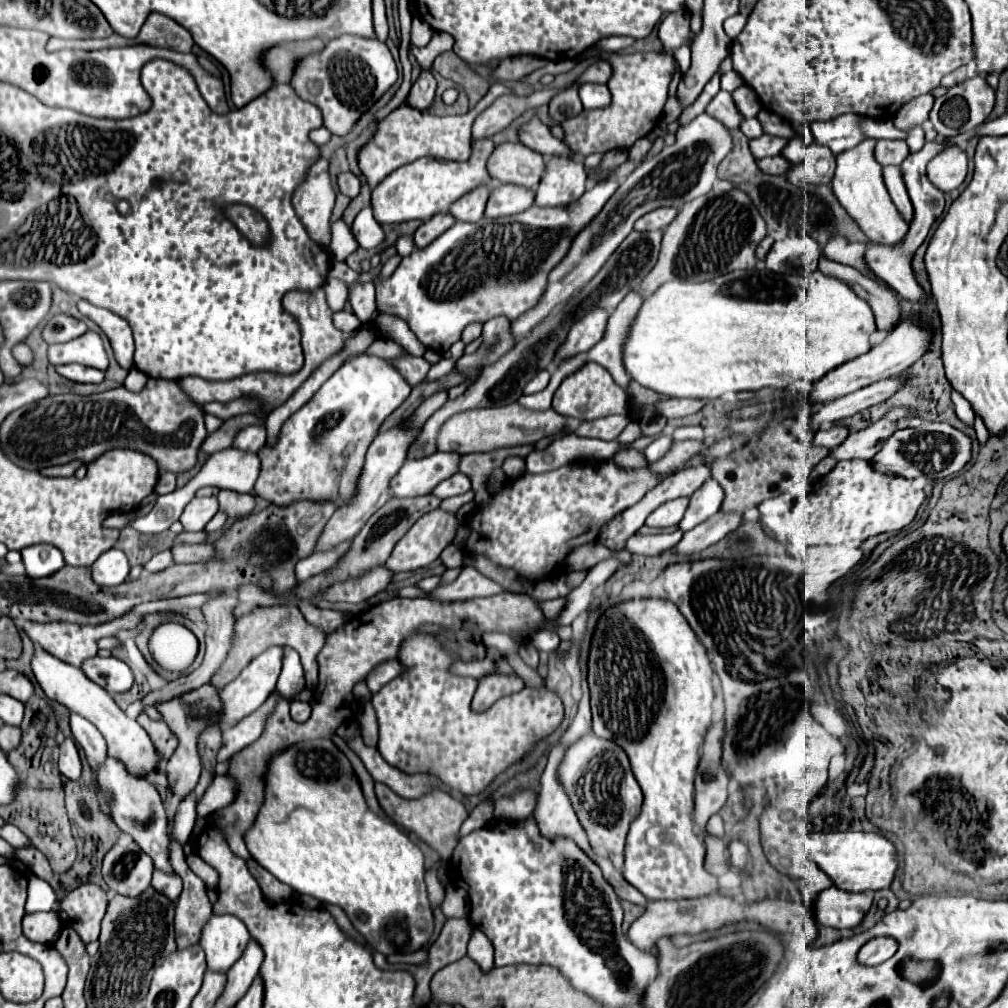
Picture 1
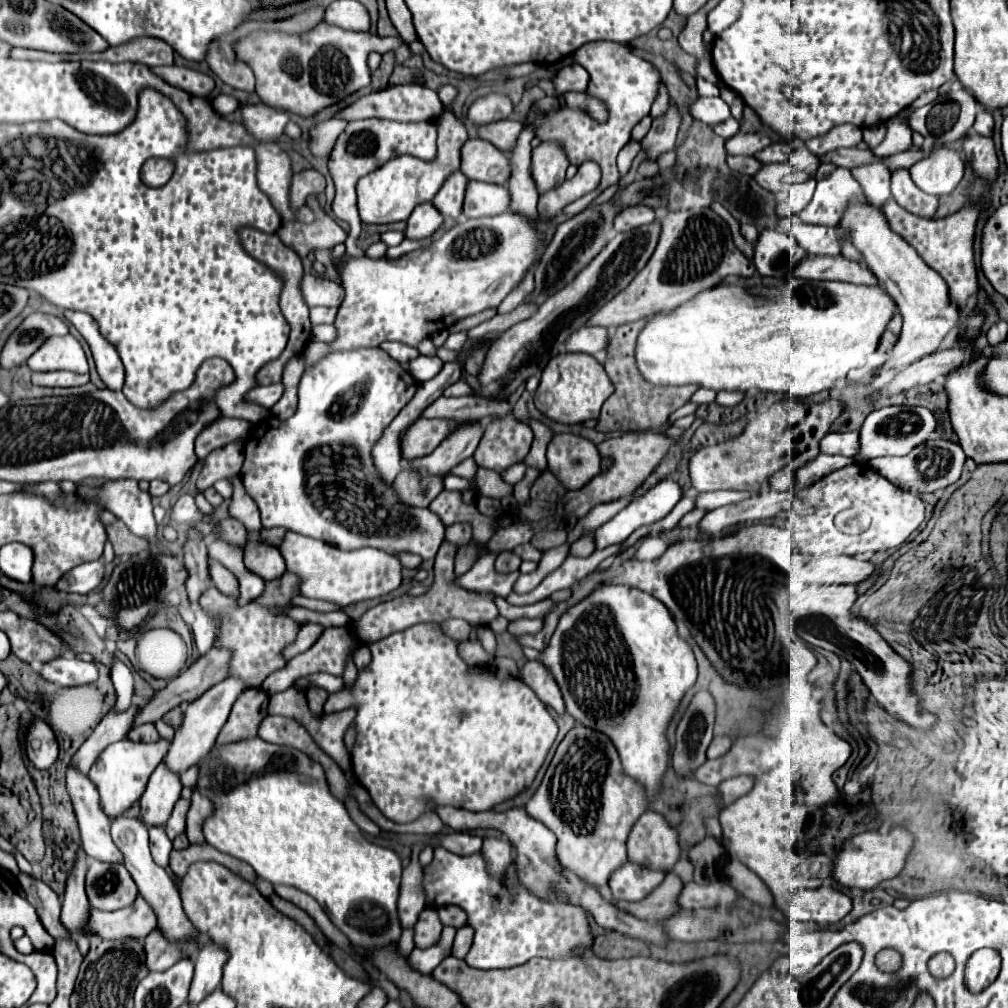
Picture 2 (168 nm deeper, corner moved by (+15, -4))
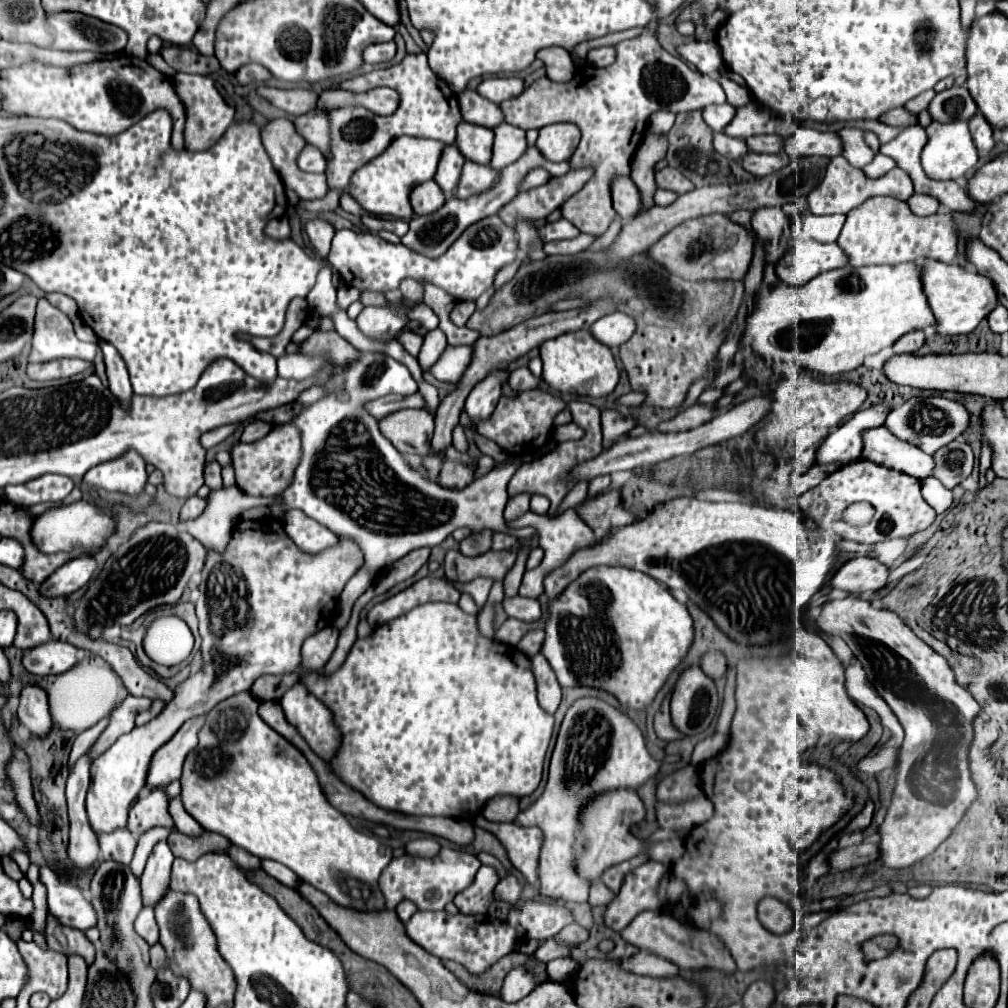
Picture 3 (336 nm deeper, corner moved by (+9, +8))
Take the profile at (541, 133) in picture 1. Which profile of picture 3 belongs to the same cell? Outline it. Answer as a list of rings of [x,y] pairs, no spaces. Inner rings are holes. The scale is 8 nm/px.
[[[468,87],[464,91],[460,91],[458,103],[460,103],[462,119],[466,119],[468,123],[494,129],[496,125],[500,125],[504,121],[502,111],[500,111],[498,105],[490,103],[488,99],[478,95],[478,91],[472,91]]]

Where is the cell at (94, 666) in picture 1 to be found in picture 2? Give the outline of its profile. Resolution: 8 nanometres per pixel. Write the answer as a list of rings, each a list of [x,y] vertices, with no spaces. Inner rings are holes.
[[[58,657],[52,663],[44,665],[42,677],[60,687],[78,687],[96,683],[98,669],[94,663],[80,661],[78,657]]]

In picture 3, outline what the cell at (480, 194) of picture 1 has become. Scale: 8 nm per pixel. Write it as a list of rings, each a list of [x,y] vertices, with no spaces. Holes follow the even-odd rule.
[[[448,145],[446,151],[442,153],[442,161],[438,163],[438,171],[434,175],[434,181],[440,185],[440,189],[444,191],[446,197],[450,197],[454,193],[464,161],[466,159],[462,157],[462,153],[458,151],[456,145]]]

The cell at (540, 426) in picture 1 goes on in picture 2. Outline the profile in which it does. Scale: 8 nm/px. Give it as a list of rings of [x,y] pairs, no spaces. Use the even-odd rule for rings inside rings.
[[[418,419],[402,437],[402,457],[414,459],[430,455],[438,443],[442,443],[456,427],[466,421],[448,421],[448,419]]]

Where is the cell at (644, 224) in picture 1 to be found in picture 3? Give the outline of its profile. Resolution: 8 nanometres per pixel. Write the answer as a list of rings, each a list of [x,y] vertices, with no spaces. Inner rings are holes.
[[[620,175],[618,179],[614,179],[614,183],[610,183],[610,195],[614,209],[622,219],[632,219],[642,207],[640,193],[630,177]]]

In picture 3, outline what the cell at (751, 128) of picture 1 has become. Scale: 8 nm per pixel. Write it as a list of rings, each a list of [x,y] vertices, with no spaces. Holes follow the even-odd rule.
[[[722,103],[722,105],[710,105],[706,109],[702,109],[702,119],[706,121],[708,127],[712,127],[714,131],[722,131],[736,115],[736,109],[730,103]]]

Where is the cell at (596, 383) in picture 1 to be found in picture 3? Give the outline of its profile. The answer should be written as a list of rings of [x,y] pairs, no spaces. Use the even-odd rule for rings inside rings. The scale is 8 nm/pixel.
[[[588,329],[572,331],[572,333],[566,333],[566,335],[560,335],[556,339],[542,343],[540,357],[544,361],[542,379],[550,387],[562,393],[602,397],[602,395],[612,393],[618,383],[618,369],[616,369],[616,361],[614,361],[610,347],[598,343],[598,339],[594,339]]]

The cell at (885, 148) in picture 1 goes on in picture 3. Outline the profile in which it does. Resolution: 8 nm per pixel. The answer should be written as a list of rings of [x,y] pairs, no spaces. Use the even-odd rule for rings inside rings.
[[[798,127],[794,135],[786,137],[784,151],[790,157],[806,157],[806,155],[828,155],[836,157],[842,153],[842,141],[832,131],[818,131],[810,127]]]

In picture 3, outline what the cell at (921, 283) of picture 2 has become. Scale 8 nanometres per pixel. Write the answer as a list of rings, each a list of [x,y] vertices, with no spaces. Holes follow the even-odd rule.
[[[924,259],[922,269],[924,269],[924,277],[922,277],[924,293],[938,319],[938,325],[934,327],[936,333],[942,333],[942,335],[970,333],[978,327],[982,319],[988,317],[992,307],[998,303],[996,287],[994,283],[990,283],[986,275],[972,273],[962,269],[960,265],[946,265],[934,259]]]

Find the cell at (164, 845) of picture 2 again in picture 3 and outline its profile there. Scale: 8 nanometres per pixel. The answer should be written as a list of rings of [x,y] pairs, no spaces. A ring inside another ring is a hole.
[[[160,841],[154,851],[148,857],[146,869],[140,875],[140,887],[142,887],[142,905],[144,907],[156,907],[158,899],[166,895],[168,891],[168,879],[170,879],[170,867],[172,867],[174,855],[170,853],[170,847],[166,841]]]

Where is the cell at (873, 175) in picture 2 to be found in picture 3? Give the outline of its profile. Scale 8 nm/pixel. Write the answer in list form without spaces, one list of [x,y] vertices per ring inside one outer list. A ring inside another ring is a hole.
[[[838,129],[838,137],[842,139],[842,157],[852,165],[862,169],[874,159],[874,151],[866,145],[864,141],[864,131],[862,129]]]

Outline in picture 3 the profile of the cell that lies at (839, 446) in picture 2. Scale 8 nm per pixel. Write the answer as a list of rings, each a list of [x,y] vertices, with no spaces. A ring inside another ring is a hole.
[[[886,427],[870,429],[864,433],[862,455],[872,463],[902,471],[916,479],[930,477],[934,469],[934,459],[930,455],[918,451],[918,447],[906,441],[900,441],[890,431],[886,431]]]

